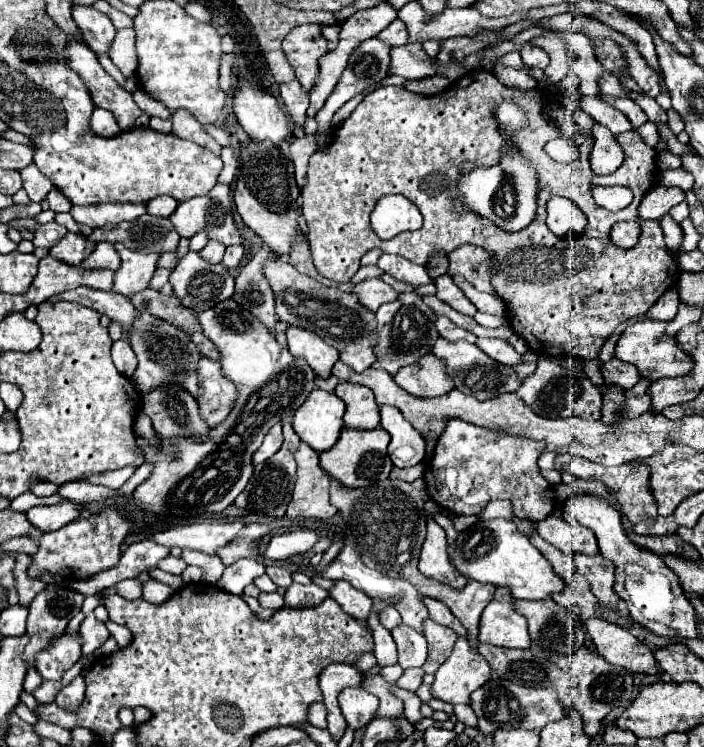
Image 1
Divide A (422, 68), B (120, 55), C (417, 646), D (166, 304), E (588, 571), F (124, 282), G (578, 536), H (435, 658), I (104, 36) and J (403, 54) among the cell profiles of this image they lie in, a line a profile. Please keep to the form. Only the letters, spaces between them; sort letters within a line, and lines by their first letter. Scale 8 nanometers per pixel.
A J
B
C
D
E
F
G
H
I

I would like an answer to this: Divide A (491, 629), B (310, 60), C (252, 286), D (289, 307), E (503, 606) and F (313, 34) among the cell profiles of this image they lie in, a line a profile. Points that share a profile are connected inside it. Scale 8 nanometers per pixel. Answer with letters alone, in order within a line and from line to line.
A E
B F
C
D

